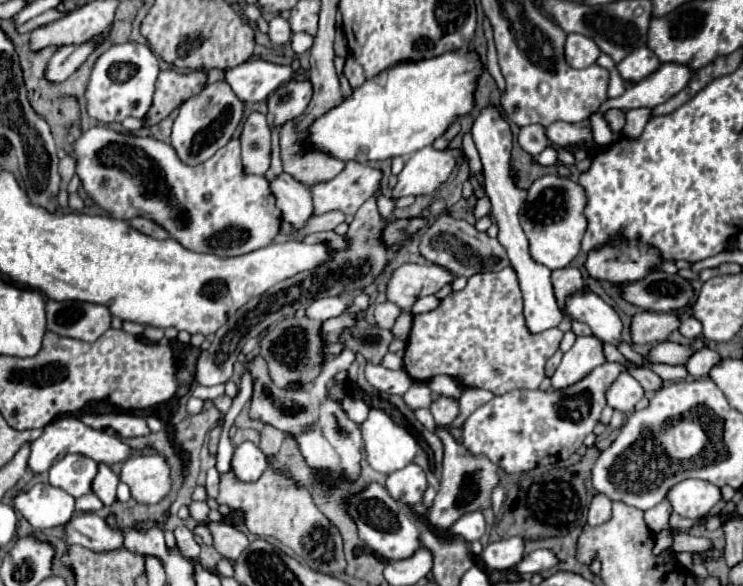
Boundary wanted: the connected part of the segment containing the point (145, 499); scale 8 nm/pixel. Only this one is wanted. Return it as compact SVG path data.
M151 455L151 457L131 457L123 463L123 469L119 473L119 479L129 485L131 497L139 503L159 503L163 497L171 491L171 467L163 455Z

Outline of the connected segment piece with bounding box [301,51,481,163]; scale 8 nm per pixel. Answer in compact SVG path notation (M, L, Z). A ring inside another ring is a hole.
M449 51L445 55L417 63L397 63L361 87L353 89L337 107L317 117L309 135L301 141L301 151L321 151L341 161L379 161L397 155L411 155L431 145L455 117L473 109L475 79L481 63L475 53Z

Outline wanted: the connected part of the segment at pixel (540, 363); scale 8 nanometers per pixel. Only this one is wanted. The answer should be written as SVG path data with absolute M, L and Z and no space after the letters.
M505 267L497 273L469 277L463 291L447 295L437 309L415 315L403 363L411 379L425 381L445 373L461 387L483 387L503 395L513 389L537 389L545 379L545 363L551 355L529 353L517 273Z

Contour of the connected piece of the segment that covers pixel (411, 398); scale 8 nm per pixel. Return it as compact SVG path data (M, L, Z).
M413 383L405 393L405 401L413 409L429 409L431 405L431 389L425 383Z

